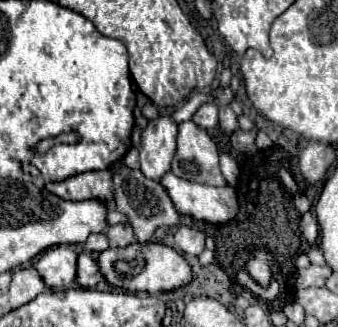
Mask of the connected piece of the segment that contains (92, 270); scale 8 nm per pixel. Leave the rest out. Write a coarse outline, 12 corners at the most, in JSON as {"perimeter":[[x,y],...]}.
{"perimeter":[[81,253],[77,261],[77,283],[95,289],[105,277],[97,259]]}

